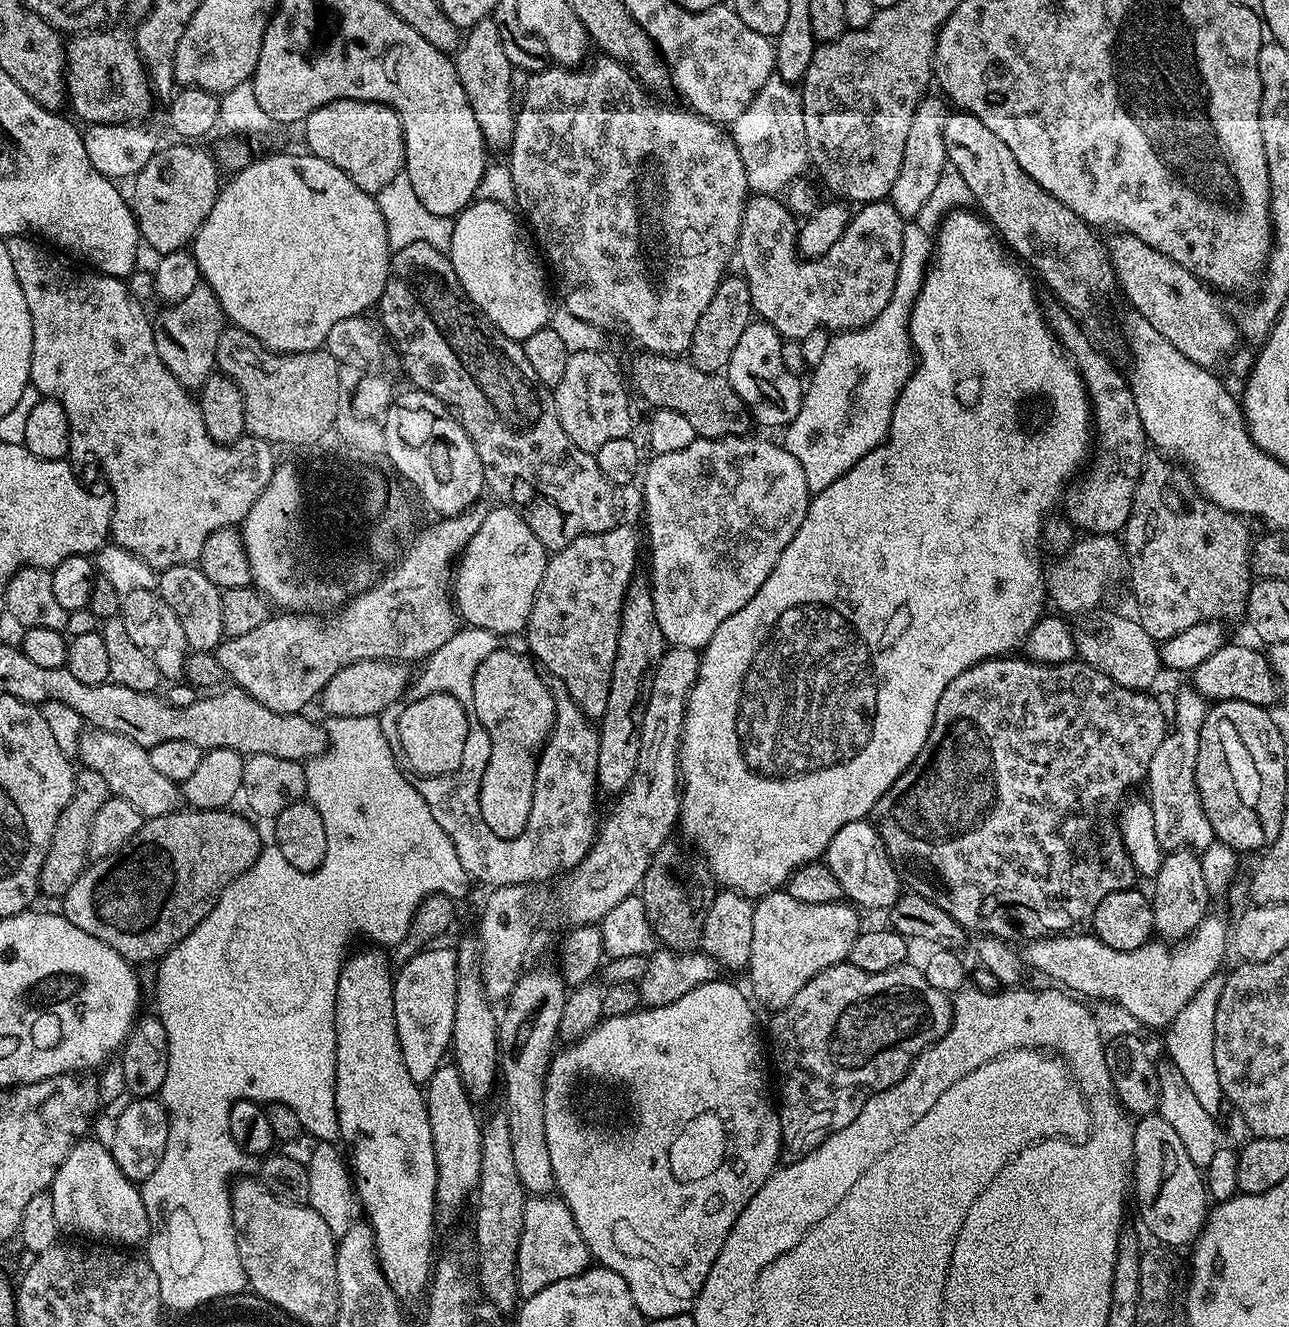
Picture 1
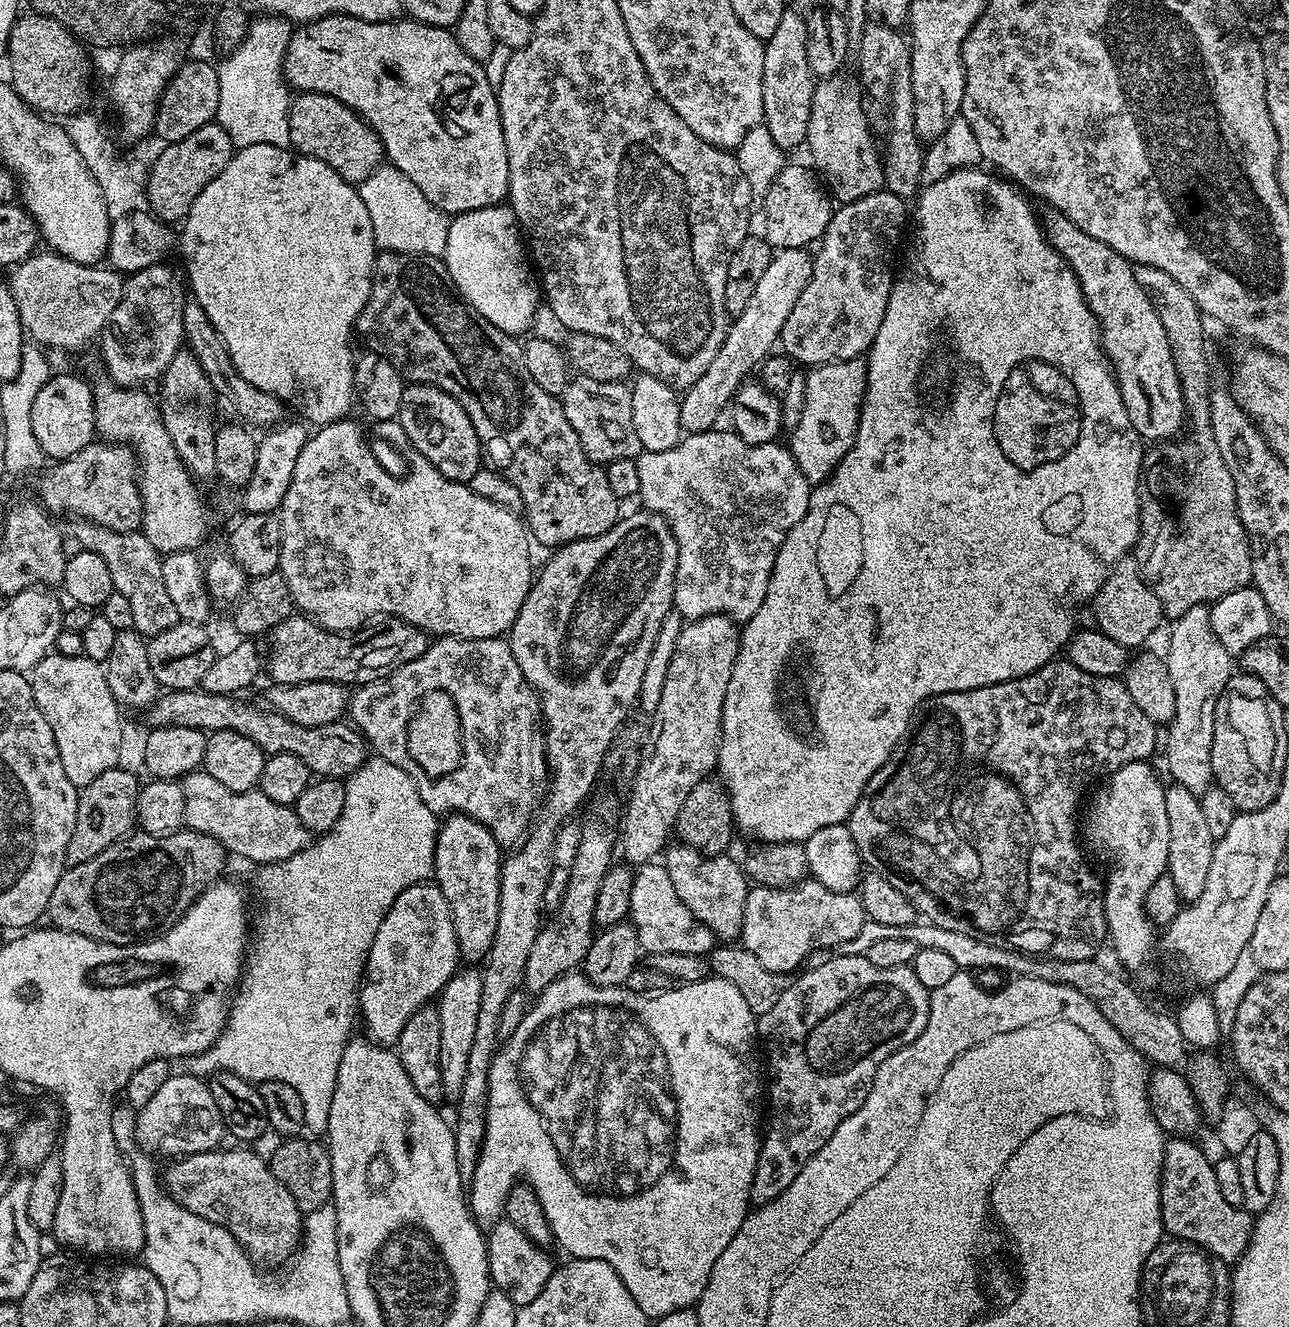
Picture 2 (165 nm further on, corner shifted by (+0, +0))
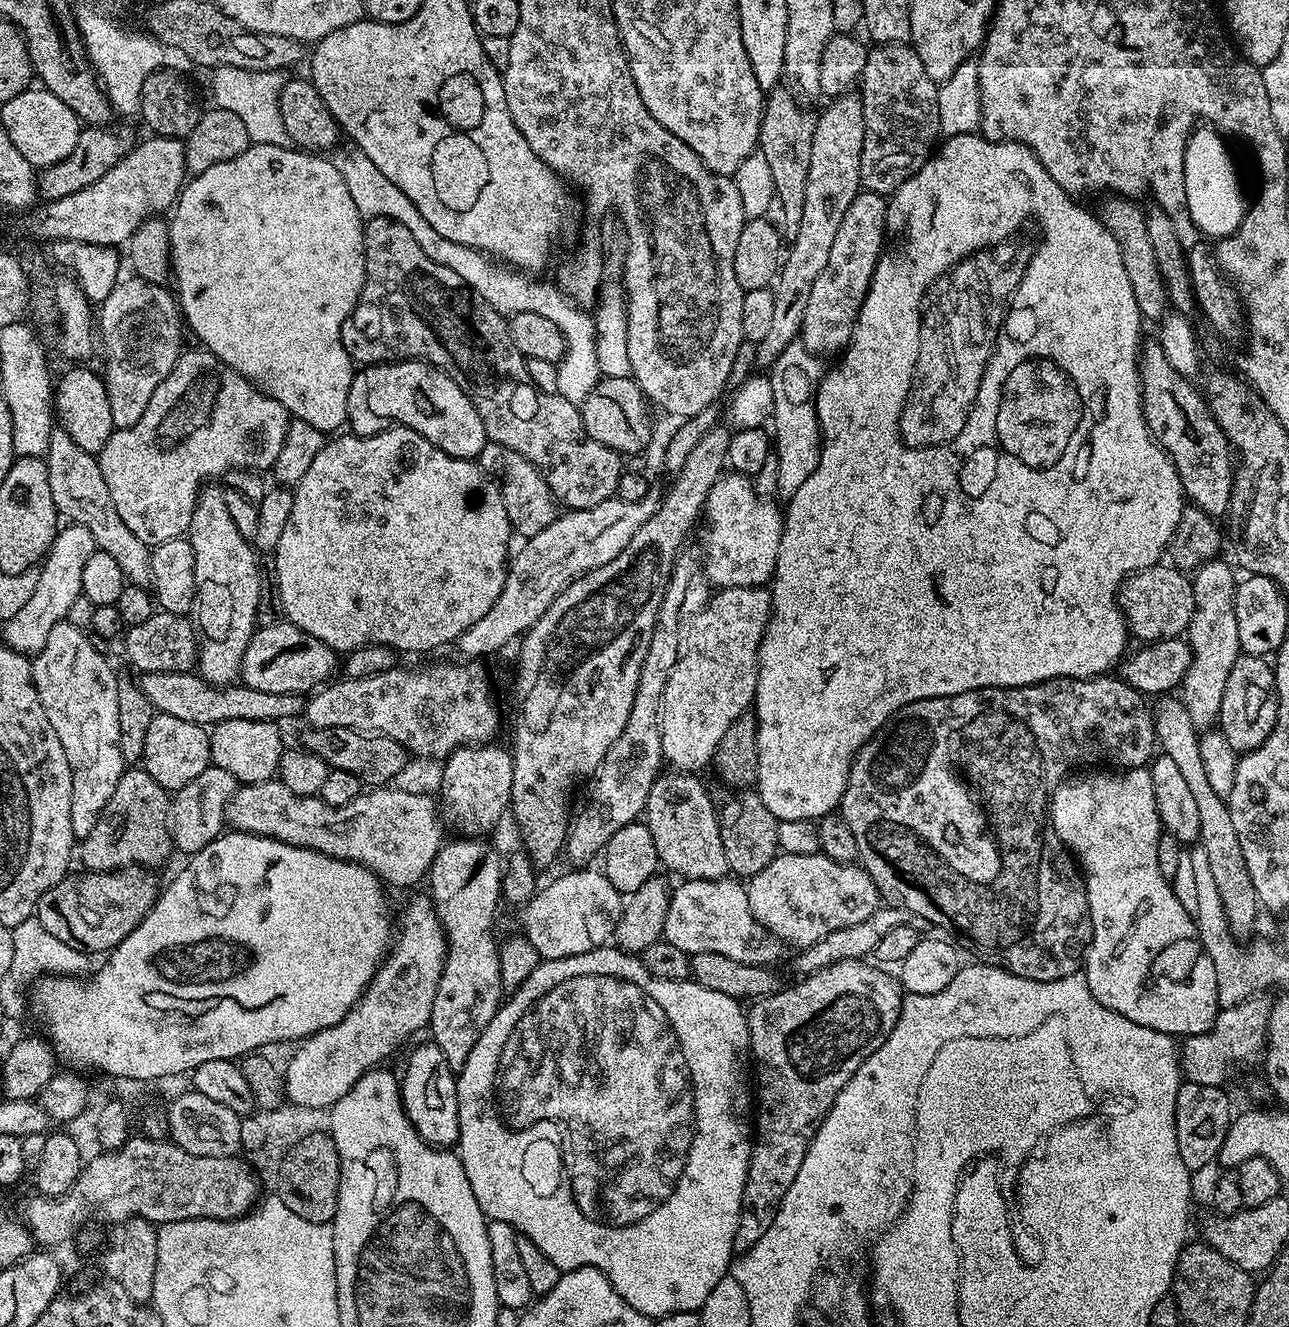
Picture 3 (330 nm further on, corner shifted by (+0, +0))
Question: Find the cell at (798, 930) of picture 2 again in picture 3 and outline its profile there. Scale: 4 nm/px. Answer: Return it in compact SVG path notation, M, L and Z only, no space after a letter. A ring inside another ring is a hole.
M778 854L757 876L747 881L746 887L750 910L756 921L785 945L793 944L796 950L809 948L814 942L826 938L826 934L842 930L842 926L858 926L858 922L866 922L866 918L870 918L870 914L882 904L876 883L863 867L855 863L839 864L823 854Z

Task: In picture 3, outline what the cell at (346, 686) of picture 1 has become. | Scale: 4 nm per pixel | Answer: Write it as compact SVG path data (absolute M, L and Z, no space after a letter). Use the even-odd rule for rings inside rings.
M195 671L191 672L145 672L138 680L142 694L150 698L153 709L162 714L174 714L185 722L211 726L230 718L250 718L250 722L285 722L291 716L305 711L303 695L294 693L267 693L245 686L217 686L208 684Z

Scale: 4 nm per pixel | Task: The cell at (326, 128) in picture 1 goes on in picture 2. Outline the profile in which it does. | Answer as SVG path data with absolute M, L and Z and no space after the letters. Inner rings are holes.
M301 92L291 101L289 142L299 155L326 162L346 183L359 186L385 159L380 135L352 108L317 92Z

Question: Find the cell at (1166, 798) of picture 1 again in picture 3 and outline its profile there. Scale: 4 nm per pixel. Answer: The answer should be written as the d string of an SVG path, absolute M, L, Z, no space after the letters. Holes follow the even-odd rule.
M1224 558L1207 560L1195 569L1191 577L1196 609L1186 633L1192 661L1190 670L1186 670L1184 675L1182 699L1186 710L1190 710L1190 722L1194 722L1198 730L1211 729L1219 721L1222 694L1226 690L1230 670L1234 670L1234 662L1242 654L1238 642L1238 618L1234 618L1234 594L1238 576L1232 573L1233 565L1229 564Z

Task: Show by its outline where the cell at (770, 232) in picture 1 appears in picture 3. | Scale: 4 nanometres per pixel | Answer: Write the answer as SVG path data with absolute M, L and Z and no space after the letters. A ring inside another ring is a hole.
M862 190L850 204L838 226L837 237L830 250L829 261L814 282L809 305L803 319L800 342L809 353L825 358L844 351L852 340L857 316L869 290L873 272L886 243L887 201L881 194Z

